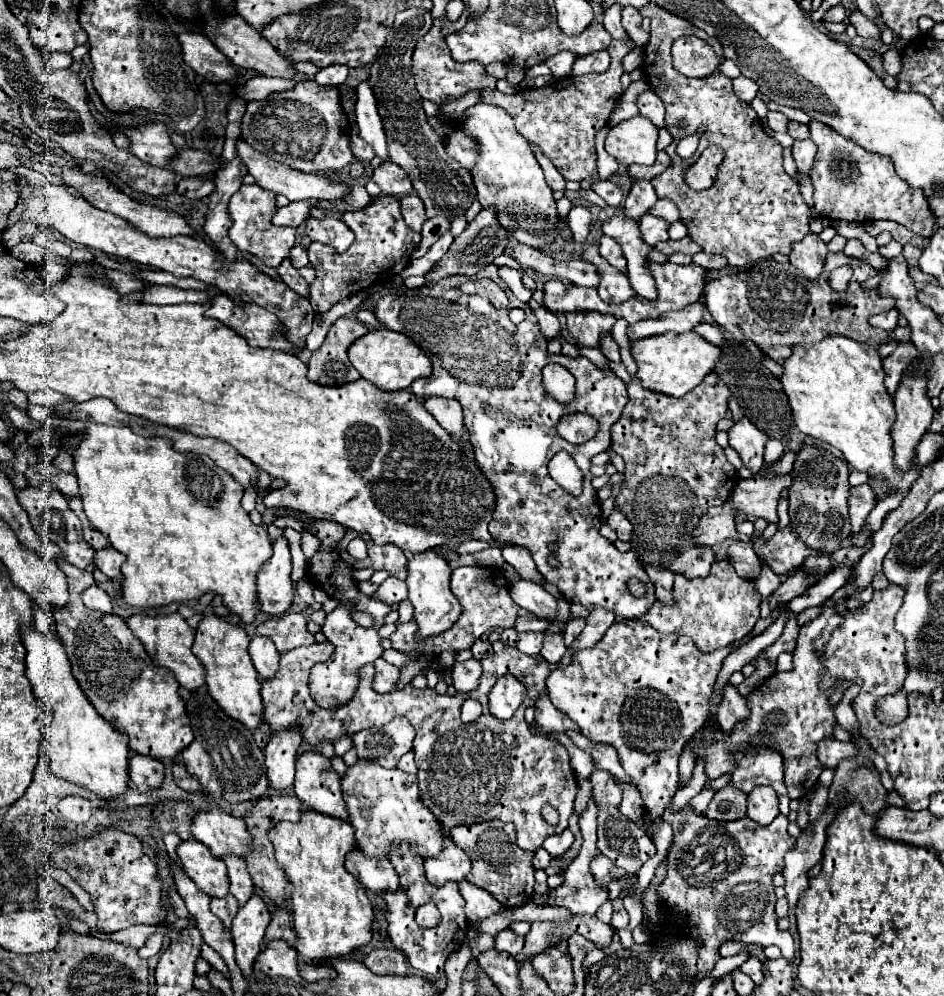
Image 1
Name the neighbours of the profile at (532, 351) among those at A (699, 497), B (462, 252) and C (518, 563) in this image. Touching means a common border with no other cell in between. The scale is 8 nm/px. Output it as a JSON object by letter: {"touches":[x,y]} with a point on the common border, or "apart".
{"A":{"touches":[620,416]},"B":{"touches":[435,282]},"C":{"touches":[531,557]}}

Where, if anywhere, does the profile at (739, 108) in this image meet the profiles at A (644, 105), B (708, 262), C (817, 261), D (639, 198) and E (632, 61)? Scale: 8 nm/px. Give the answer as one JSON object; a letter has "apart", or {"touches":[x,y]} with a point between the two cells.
{"A":{"touches":[663,105]},"B":{"touches":[716,254]},"C":{"touches":[795,241]},"D":{"touches":[654,190]},"E":{"touches":[643,57]}}

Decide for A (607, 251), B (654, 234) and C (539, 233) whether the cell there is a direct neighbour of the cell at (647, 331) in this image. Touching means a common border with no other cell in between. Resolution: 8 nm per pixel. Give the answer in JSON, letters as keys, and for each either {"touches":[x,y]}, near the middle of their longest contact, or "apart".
{"A":"apart","B":"apart","C":"apart"}

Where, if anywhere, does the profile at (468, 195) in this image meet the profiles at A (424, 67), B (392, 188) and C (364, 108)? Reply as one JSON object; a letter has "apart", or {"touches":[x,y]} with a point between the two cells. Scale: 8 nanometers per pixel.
{"A":{"touches":[411,61]},"B":{"touches":[404,173]},"C":{"touches":[380,117]}}

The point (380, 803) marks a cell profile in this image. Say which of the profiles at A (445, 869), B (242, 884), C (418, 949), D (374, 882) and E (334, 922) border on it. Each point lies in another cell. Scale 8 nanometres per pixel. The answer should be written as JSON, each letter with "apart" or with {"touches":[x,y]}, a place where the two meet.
{"A":{"touches":[440,850]},"B":"apart","C":{"touches":[408,845]},"D":{"touches":[369,856]},"E":{"touches":[354,832]}}

